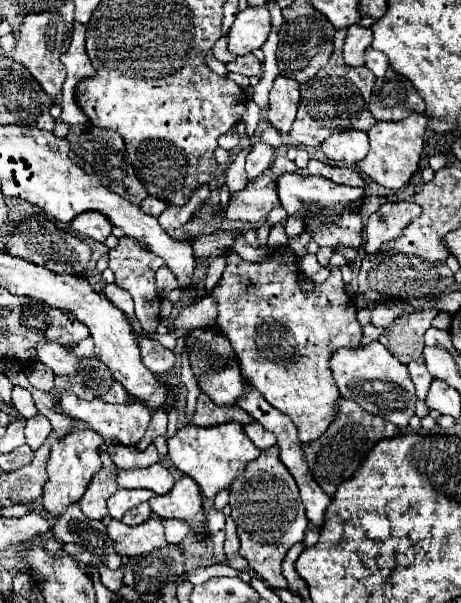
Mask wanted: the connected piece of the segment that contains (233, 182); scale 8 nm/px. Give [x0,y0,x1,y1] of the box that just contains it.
[226,146,252,194]

